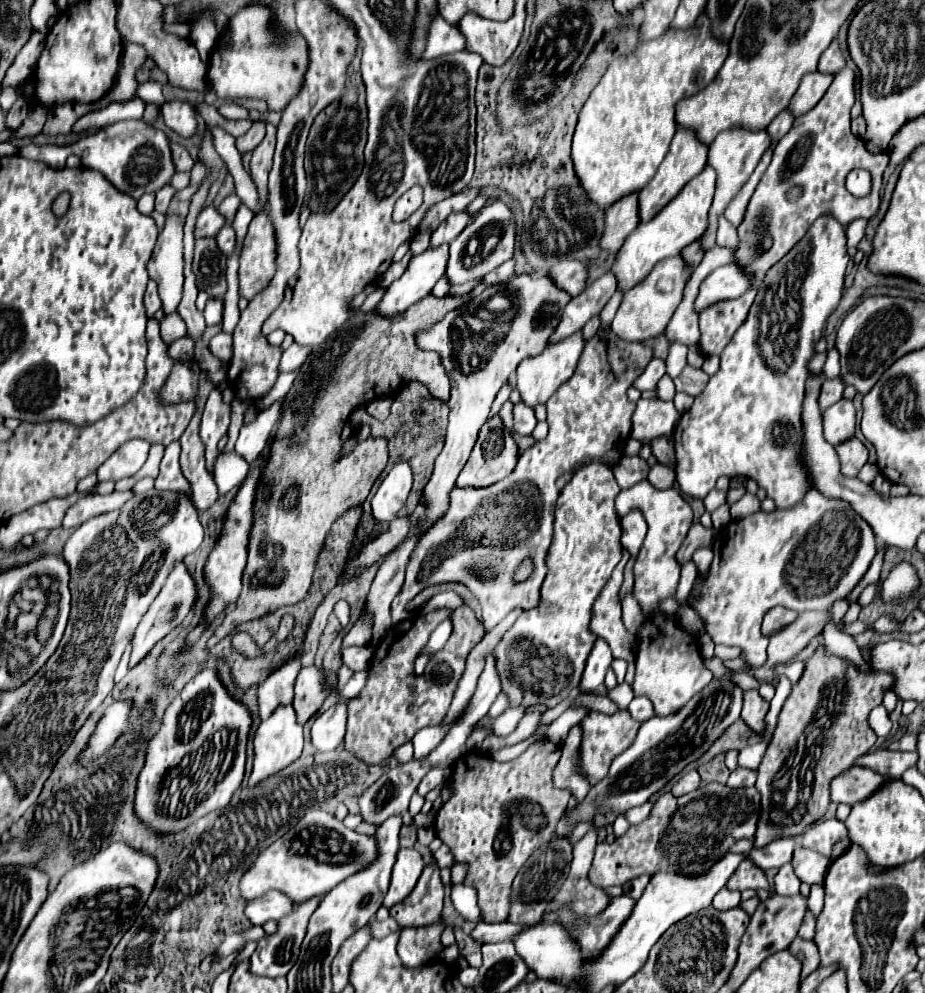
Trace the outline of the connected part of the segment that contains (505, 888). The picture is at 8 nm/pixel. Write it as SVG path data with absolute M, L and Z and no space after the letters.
M528 747L518 759L510 763L498 763L488 755L474 753L474 767L468 767L468 757L460 759L454 765L454 795L448 803L444 803L436 817L434 829L444 845L450 847L454 863L466 863L468 871L464 877L464 885L470 885L478 891L478 907L482 909L482 919L488 923L502 923L510 913L510 893L512 881L518 869L526 863L526 859L546 841L554 837L554 829L562 819L570 791L556 789L552 785L552 771L560 759L560 747Z

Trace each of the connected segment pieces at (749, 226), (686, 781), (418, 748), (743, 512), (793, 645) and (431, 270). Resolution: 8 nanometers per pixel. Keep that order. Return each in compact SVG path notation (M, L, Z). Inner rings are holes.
M850 67L838 71L818 105L802 117L796 117L790 133L786 133L774 149L772 163L768 165L746 207L746 217L742 219L742 225L736 227L738 245L734 247L734 263L738 263L742 271L752 277L752 289L762 285L766 271L806 235L808 227L820 215L830 213L842 225L848 225L860 217L874 217L880 207L882 175L888 167L888 153L868 153L864 141L850 131L850 109L856 101L854 81L856 73ZM852 169L868 169L872 173L870 195L858 199L846 191L844 181ZM792 187L802 189L802 195L796 201L788 199L788 191Z
M690 771L690 773L686 773L686 775L682 777L682 781L678 781L678 783L672 787L672 795L674 795L674 797L682 797L682 795L698 789L698 785L700 785L700 775L698 775L698 771Z
M436 725L436 727L426 727L426 729L420 729L414 739L412 739L412 745L414 745L414 759L422 759L426 757L442 739L444 735L448 733L450 725Z
M752 493L744 495L740 501L736 501L736 503L730 505L730 515L732 515L732 519L740 519L740 517L746 517L746 515L756 513L756 511L760 511L760 501L758 501L758 497L752 495Z
M842 599L838 601L838 605L834 605L834 609L830 611L830 617L826 617L826 613L800 613L800 617L792 625L788 625L786 629L770 637L766 665L762 665L762 669L754 669L752 677L760 683L770 683L776 687L778 685L776 665L788 663L794 655L798 655L816 635L822 633L828 621L836 625L842 623L842 617L846 615L848 607L850 607L850 601Z
M448 243L428 247L420 255L412 257L404 275L388 287L384 299L376 307L376 313L378 315L402 313L410 305L430 295L436 281L446 273L446 261L448 261Z

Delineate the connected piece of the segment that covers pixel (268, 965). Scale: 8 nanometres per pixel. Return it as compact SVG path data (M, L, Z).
M314 897L314 899L306 899L306 901L296 901L294 903L294 913L288 913L286 917L282 917L278 921L278 929L276 933L272 935L266 935L258 941L258 947L256 951L252 953L250 957L250 971L256 973L256 975L262 975L262 977L280 977L280 975L286 975L292 965L296 963L298 959L298 953L300 953L300 943L306 935L306 925L314 913L314 907L318 907L318 901L322 897Z

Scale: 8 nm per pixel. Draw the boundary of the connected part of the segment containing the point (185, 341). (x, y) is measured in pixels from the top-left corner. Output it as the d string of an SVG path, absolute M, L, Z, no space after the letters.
M180 338L168 345L168 355L176 361L193 359L194 343L190 338Z

